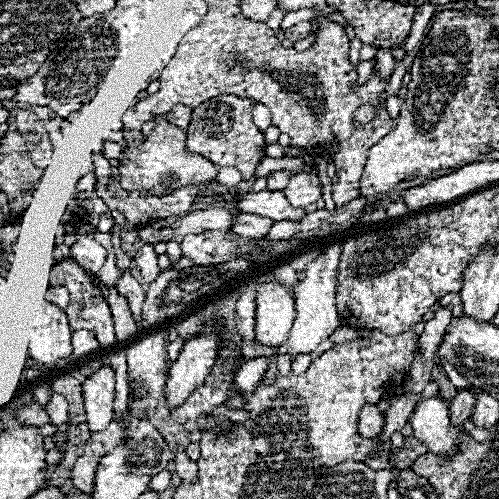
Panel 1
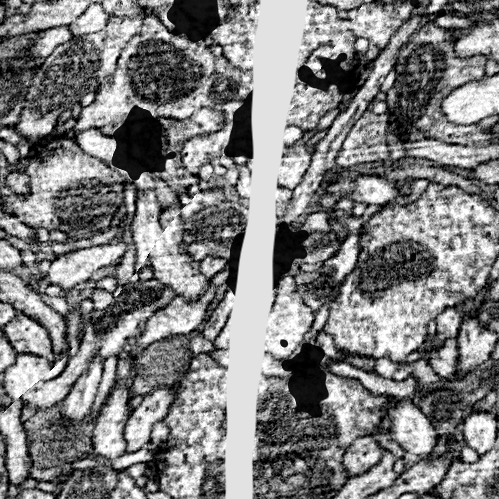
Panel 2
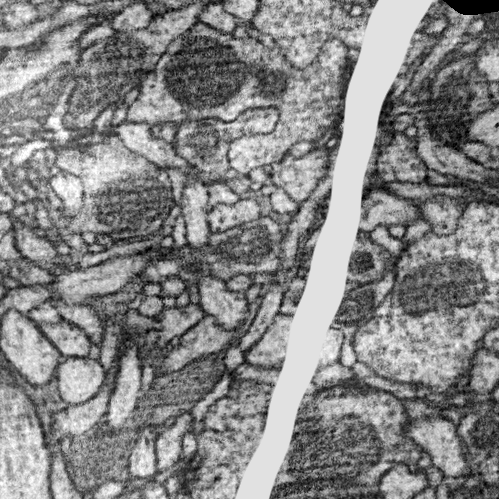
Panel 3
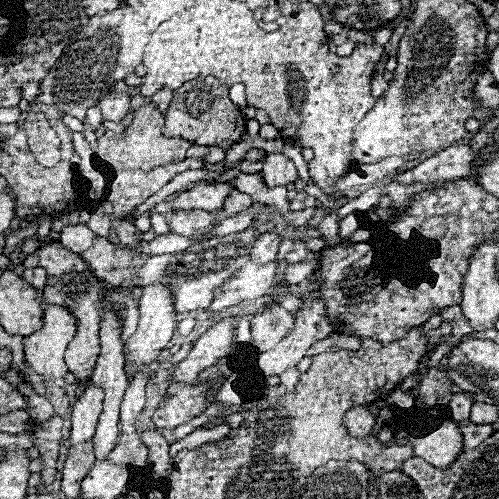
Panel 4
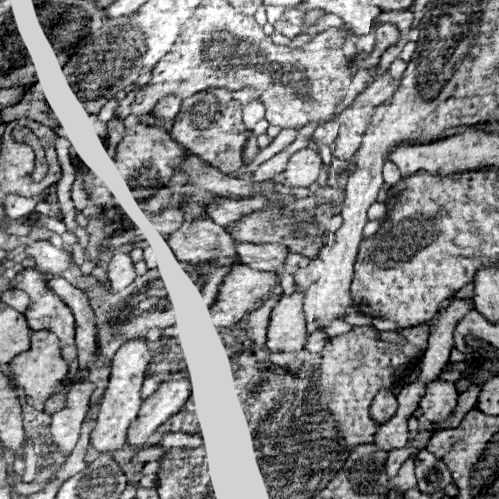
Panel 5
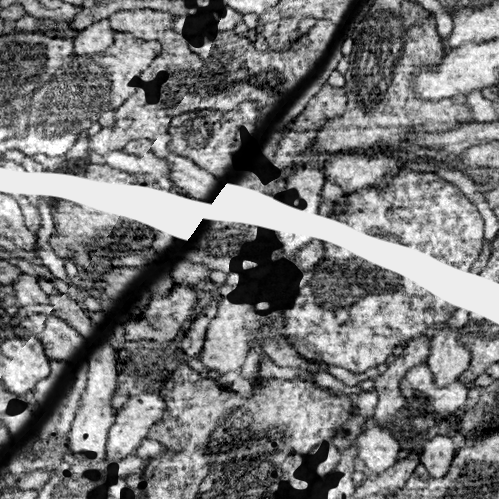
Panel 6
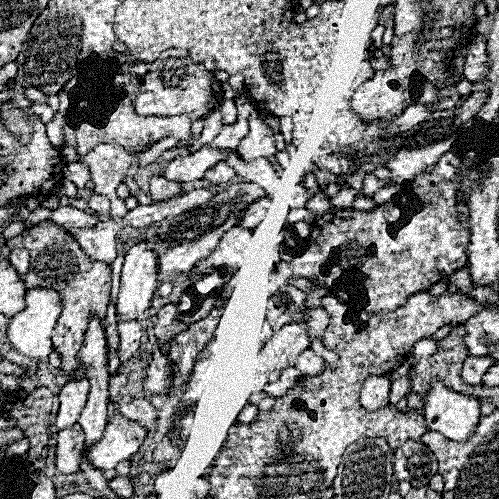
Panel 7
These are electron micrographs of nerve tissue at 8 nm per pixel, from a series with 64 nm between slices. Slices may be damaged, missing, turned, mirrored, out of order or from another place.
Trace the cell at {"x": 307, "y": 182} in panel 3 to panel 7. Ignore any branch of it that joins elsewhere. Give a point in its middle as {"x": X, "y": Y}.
{"x": 260, "y": 142}

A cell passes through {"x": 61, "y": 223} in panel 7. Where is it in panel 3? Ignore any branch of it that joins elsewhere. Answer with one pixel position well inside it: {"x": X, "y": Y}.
{"x": 32, "y": 248}

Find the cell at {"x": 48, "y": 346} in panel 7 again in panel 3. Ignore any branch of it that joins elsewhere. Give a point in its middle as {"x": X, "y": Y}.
{"x": 80, "y": 379}

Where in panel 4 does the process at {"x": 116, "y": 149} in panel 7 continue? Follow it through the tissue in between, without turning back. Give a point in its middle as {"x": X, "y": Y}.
{"x": 127, "y": 190}

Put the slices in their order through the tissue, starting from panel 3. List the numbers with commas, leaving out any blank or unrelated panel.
3, 2, 6, 5, 1, 4, 7

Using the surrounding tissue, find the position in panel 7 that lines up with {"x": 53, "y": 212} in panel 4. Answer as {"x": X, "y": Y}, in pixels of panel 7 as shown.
{"x": 34, "y": 192}

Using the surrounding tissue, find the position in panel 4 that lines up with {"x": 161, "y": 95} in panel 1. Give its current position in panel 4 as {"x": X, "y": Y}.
{"x": 142, "y": 78}

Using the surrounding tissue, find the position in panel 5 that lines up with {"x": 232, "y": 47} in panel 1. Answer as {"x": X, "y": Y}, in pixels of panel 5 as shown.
{"x": 226, "y": 38}

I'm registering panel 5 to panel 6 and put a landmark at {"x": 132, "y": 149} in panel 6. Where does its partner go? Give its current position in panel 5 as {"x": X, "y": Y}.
{"x": 159, "y": 107}

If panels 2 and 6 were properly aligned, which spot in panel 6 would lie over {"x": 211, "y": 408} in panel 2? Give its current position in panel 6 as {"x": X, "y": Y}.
{"x": 198, "y": 424}

